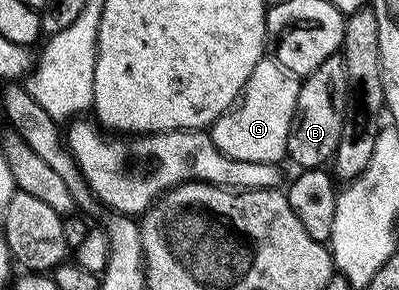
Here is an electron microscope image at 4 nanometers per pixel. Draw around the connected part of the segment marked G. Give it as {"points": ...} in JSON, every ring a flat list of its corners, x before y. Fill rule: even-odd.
{"points":[[272,56,261,58,251,76,247,76,240,98,208,127,209,139,231,160,249,160,251,164,280,163,287,155,287,132,291,132,300,87,298,75,280,66]]}

